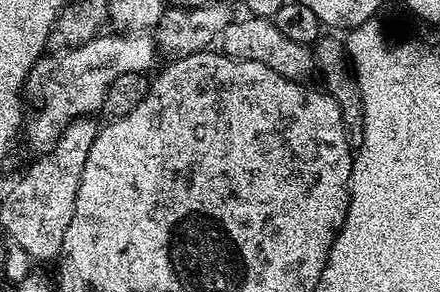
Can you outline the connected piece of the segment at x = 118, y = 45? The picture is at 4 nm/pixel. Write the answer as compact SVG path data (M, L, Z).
M99 35L75 49L67 49L57 55L43 55L38 58L29 75L26 77L24 86L24 101L27 106L34 108L34 114L29 114L24 125L24 141L31 145L35 154L41 155L48 152L56 143L56 139L78 117L89 117L97 114L104 103L104 95L112 83L120 75L129 73L149 74L156 58L156 46L149 36L146 35Z

